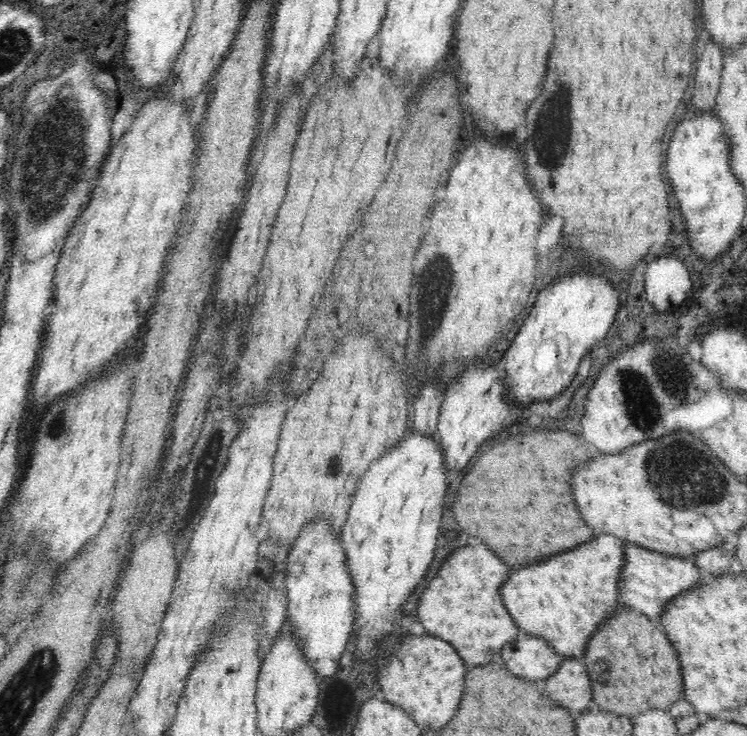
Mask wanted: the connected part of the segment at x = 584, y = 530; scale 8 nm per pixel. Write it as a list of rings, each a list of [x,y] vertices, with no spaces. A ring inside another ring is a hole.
[[[538,428],[534,432],[527,431],[520,436],[510,434],[506,440],[502,440],[502,436],[498,434],[496,438],[490,438],[484,444],[480,444],[476,462],[464,474],[458,488],[458,500],[452,504],[454,518],[462,526],[462,530],[486,542],[486,546],[504,564],[530,564],[544,556],[578,546],[586,540],[590,542],[590,536],[594,536],[592,528],[586,526],[586,522],[580,518],[568,480],[572,468],[600,453],[602,452],[592,443],[570,431],[554,432]]]

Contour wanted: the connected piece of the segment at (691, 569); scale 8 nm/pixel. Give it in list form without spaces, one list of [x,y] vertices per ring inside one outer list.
[[[624,543],[624,566],[622,566],[622,572],[619,572],[617,584],[620,601],[626,607],[633,608],[648,618],[659,620],[670,600],[680,593],[689,591],[702,581],[694,556],[688,558],[665,556],[636,544]]]

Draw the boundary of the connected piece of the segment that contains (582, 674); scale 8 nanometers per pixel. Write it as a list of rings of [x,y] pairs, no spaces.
[[[564,658],[558,665],[556,674],[552,674],[550,678],[543,681],[542,688],[558,706],[564,710],[570,710],[573,714],[588,711],[590,702],[594,701],[590,676],[588,676],[584,661],[580,662],[579,658]]]

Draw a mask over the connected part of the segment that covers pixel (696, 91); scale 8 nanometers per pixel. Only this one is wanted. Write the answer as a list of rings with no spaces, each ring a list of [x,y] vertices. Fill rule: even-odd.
[[[709,37],[702,58],[694,65],[694,77],[689,97],[697,112],[712,111],[717,103],[720,90],[720,77],[724,64],[722,62],[720,45],[714,43]]]

